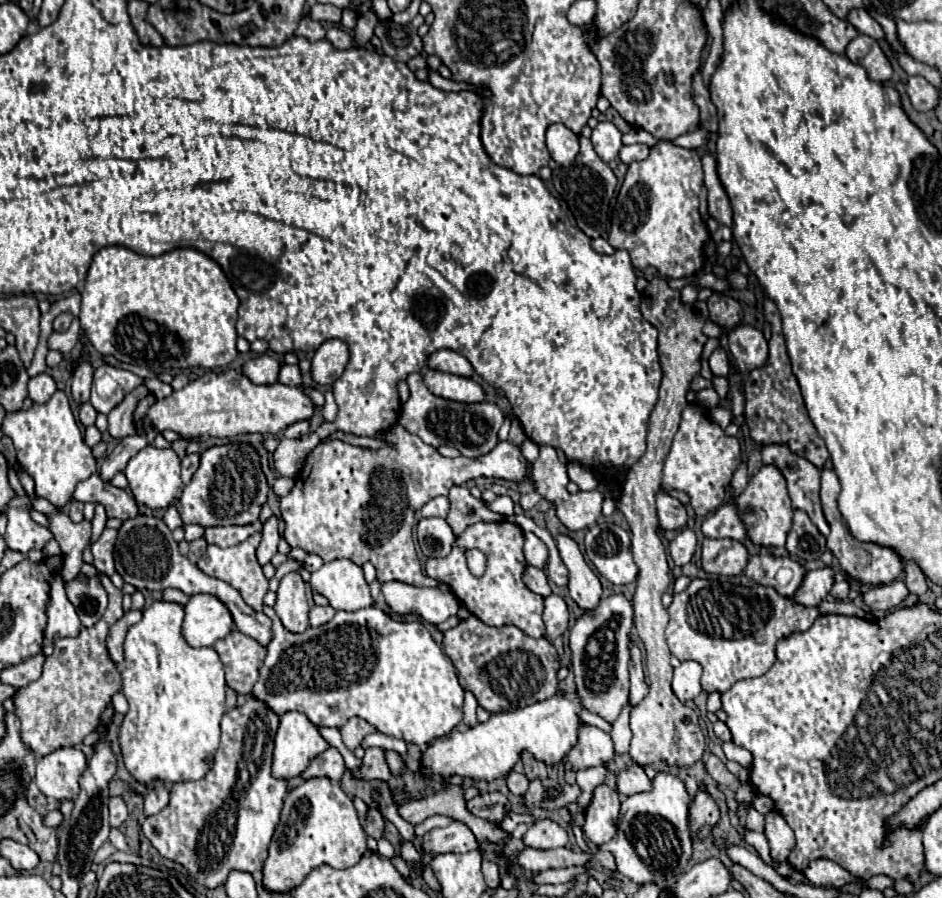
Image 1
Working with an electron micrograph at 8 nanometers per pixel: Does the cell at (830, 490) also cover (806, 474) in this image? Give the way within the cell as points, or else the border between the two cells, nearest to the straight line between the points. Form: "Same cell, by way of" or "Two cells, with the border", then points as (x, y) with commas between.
Two cells, with the border (821, 470), (821, 489), (819, 496), (821, 499), (821, 506), (826, 521), (830, 526), (830, 534), (826, 537)

